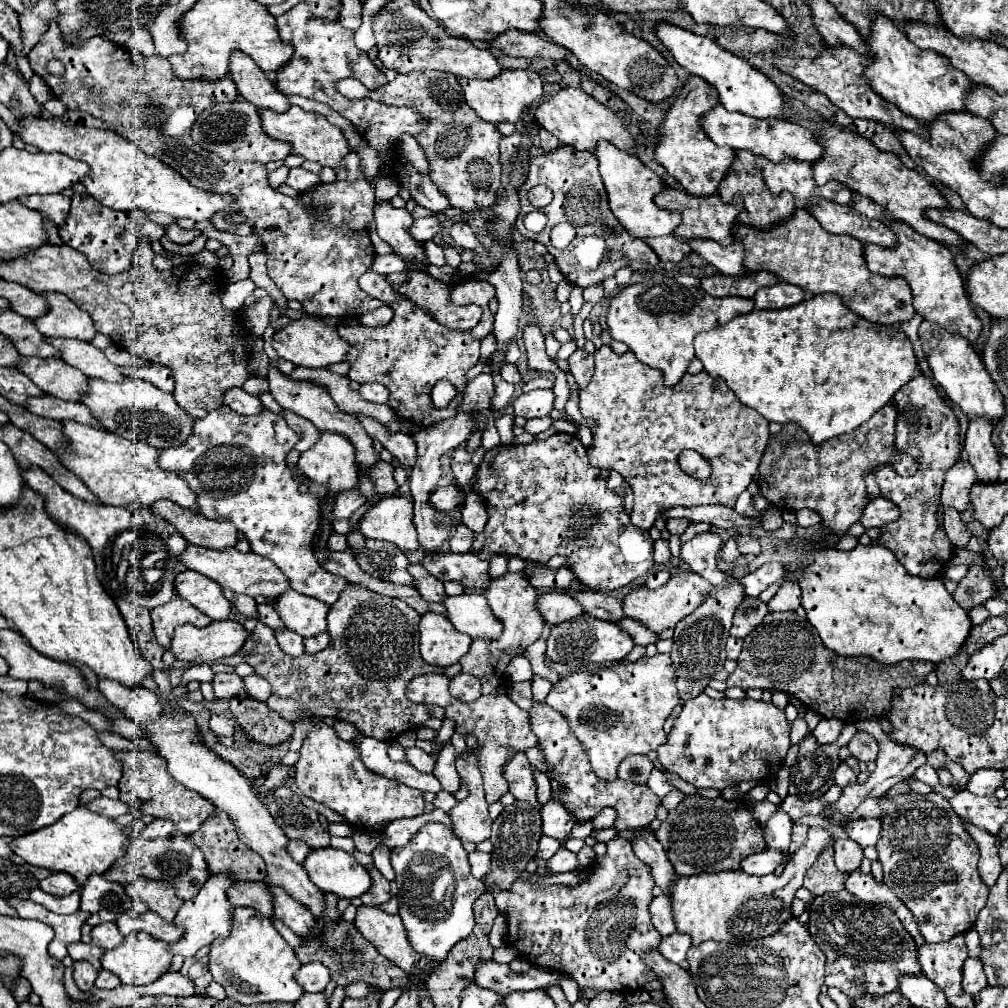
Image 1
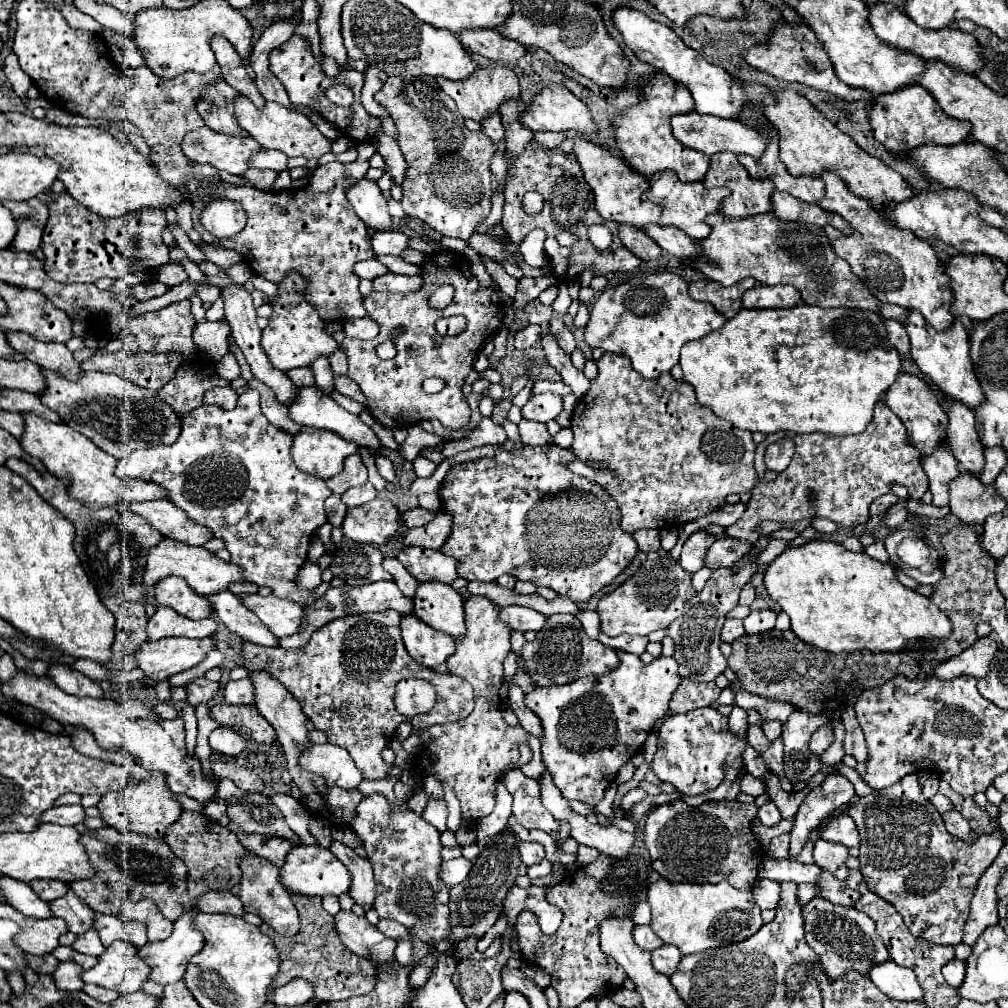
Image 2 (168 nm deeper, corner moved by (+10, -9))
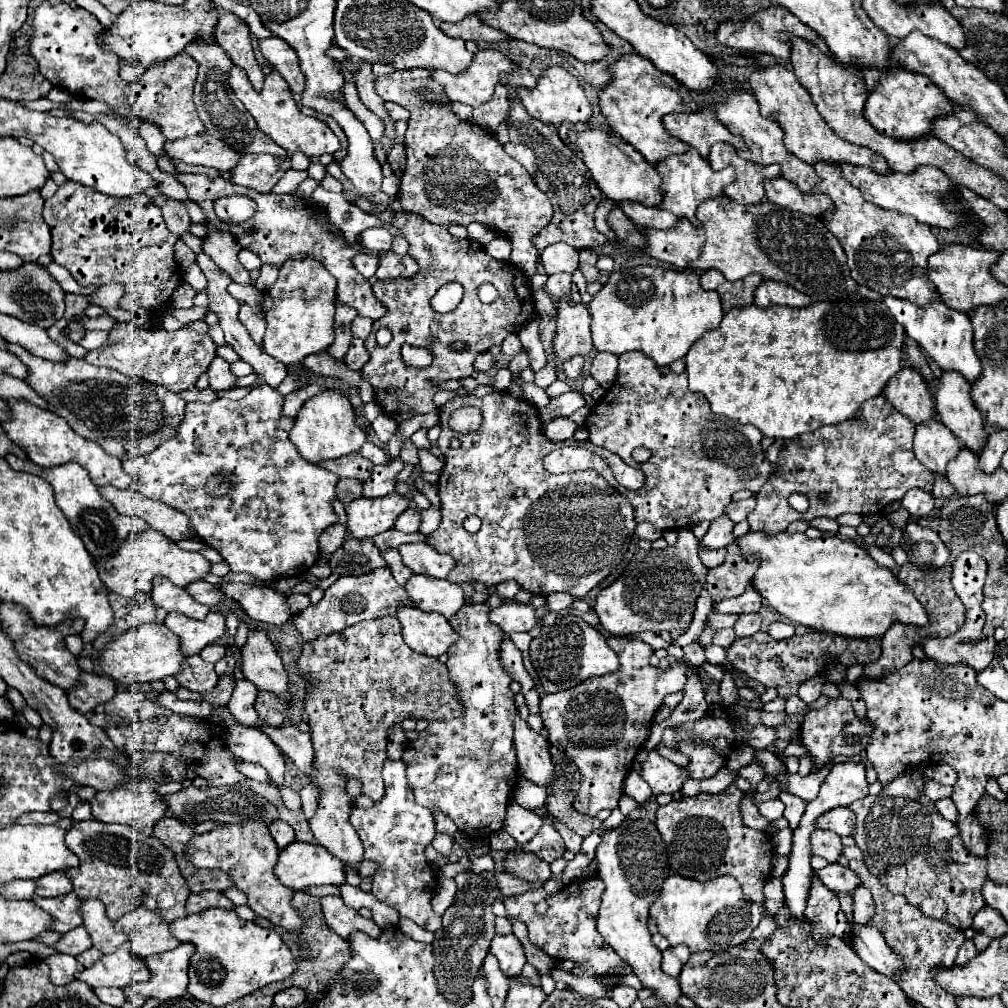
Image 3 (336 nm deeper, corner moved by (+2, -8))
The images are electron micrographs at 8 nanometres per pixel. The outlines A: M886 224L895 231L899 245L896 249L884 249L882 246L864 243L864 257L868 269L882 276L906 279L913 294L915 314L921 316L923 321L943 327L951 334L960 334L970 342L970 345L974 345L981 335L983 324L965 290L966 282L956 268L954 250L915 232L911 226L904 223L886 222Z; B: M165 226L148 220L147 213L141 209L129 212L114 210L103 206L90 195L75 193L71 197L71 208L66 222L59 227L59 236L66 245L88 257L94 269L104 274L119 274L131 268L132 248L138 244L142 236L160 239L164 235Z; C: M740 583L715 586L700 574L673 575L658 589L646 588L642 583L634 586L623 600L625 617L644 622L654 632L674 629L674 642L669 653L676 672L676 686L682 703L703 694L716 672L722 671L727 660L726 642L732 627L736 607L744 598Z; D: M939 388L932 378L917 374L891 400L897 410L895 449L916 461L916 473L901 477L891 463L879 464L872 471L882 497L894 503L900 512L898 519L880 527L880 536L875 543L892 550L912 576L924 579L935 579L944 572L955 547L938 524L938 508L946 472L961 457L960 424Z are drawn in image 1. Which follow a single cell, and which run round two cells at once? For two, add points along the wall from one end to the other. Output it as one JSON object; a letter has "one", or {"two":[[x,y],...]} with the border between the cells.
{"A":"one","B":"one","C":{"two":[[715,586],[702,603],[685,616],[674,628]]},"D":"one"}

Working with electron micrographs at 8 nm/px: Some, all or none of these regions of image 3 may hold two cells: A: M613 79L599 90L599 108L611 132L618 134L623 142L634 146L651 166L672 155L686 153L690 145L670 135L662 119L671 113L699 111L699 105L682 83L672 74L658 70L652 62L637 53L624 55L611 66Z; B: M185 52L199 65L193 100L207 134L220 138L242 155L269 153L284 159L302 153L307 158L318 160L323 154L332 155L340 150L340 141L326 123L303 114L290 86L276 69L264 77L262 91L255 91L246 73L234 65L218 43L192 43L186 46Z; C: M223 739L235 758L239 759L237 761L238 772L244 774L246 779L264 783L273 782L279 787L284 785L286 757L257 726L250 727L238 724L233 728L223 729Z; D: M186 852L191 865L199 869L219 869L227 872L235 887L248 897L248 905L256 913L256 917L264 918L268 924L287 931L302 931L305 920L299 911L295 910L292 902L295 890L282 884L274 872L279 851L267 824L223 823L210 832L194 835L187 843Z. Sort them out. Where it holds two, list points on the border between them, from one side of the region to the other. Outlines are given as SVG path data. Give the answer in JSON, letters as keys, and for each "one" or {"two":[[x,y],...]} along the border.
{"A":"one","B":{"two":[[235,65],[228,74],[228,85],[234,96],[253,117],[257,127],[288,155]]},"C":{"two":[[239,761],[252,761],[259,764],[272,781]]},"D":"one"}

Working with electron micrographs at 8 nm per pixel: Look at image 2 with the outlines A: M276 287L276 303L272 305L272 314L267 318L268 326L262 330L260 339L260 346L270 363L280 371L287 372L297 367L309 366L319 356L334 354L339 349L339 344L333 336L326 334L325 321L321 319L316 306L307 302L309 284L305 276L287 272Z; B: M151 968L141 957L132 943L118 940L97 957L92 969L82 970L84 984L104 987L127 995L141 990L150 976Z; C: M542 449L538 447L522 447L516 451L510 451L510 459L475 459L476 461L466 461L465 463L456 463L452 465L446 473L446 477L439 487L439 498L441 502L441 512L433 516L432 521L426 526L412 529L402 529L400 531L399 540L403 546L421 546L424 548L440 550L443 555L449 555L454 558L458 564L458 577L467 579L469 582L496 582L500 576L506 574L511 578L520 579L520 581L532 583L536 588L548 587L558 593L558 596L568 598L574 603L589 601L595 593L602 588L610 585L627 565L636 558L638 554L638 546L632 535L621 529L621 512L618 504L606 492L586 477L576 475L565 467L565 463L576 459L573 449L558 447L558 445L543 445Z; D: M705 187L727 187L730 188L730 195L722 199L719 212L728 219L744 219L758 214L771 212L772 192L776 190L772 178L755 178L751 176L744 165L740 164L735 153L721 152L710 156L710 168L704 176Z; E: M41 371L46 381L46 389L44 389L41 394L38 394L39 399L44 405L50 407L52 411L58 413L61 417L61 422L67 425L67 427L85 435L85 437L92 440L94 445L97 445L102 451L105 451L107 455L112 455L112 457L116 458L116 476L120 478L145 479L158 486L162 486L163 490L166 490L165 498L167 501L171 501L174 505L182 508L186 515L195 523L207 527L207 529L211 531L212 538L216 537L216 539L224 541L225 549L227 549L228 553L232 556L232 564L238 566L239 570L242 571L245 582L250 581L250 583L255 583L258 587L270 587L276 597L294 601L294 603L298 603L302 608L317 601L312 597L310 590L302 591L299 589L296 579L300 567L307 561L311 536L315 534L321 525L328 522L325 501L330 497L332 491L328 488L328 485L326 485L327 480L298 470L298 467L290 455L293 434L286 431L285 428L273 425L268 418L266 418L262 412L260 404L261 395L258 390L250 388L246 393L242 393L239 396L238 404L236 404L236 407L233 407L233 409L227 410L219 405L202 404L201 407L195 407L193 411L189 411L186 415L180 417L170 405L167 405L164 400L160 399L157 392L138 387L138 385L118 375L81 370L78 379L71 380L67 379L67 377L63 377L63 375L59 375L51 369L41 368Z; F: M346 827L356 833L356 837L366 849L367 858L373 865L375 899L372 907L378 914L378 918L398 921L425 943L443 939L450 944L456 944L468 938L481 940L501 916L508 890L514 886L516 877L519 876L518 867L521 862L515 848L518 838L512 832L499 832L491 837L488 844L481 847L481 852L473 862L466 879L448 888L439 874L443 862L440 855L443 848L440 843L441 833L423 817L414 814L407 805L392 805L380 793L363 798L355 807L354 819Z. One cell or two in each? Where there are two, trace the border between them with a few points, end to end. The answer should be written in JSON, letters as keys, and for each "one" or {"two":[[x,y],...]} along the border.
{"A":"one","B":"one","C":{"two":[[441,512],[445,512],[451,518],[451,531],[439,547],[440,549]]},"D":"one","E":{"two":[[181,417],[179,434],[173,442],[129,451],[117,460]]},"F":{"two":[[450,888],[447,906],[449,911],[449,932],[453,943]]}}

